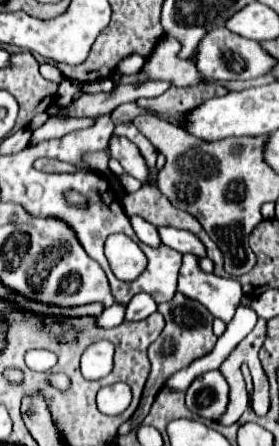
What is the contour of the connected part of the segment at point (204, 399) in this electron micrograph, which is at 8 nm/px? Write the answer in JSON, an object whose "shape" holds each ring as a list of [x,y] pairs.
{"shape":[[[210,371],[194,379],[186,391],[186,407],[210,421],[218,421],[228,407],[228,383],[220,371]]]}

